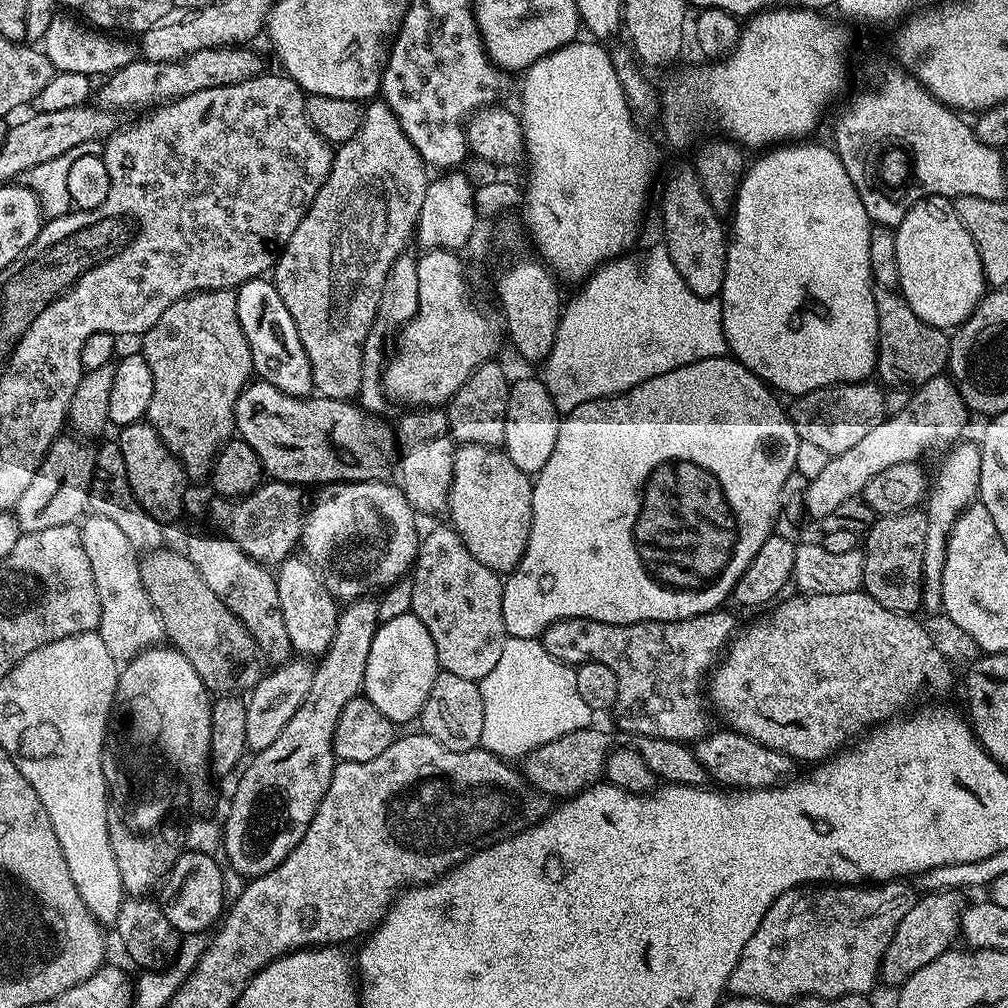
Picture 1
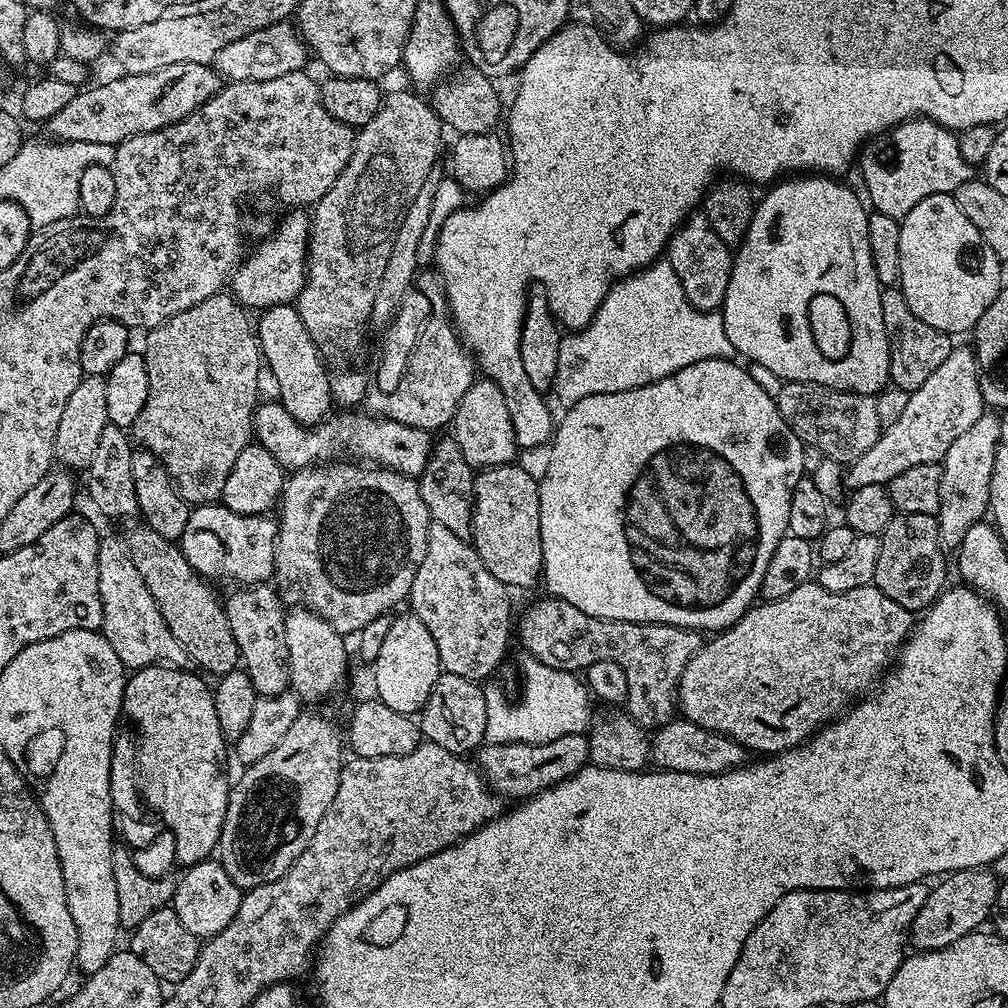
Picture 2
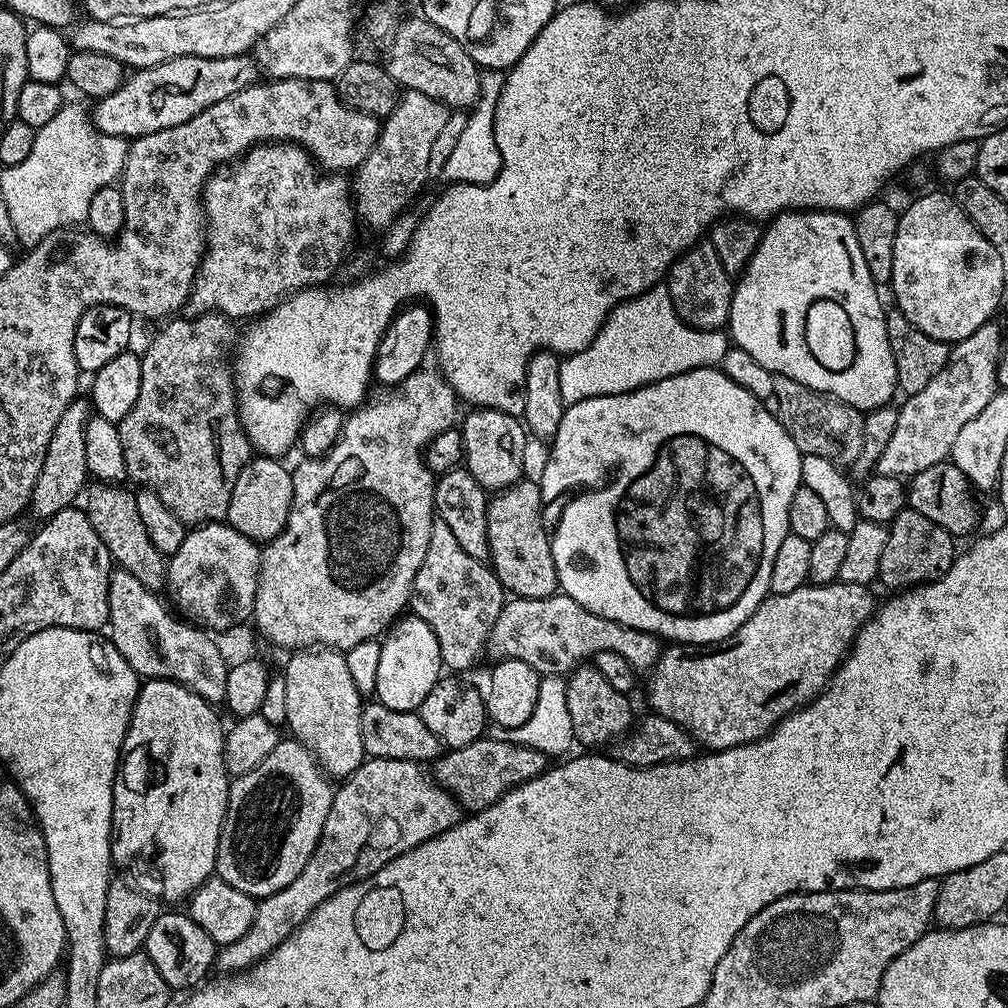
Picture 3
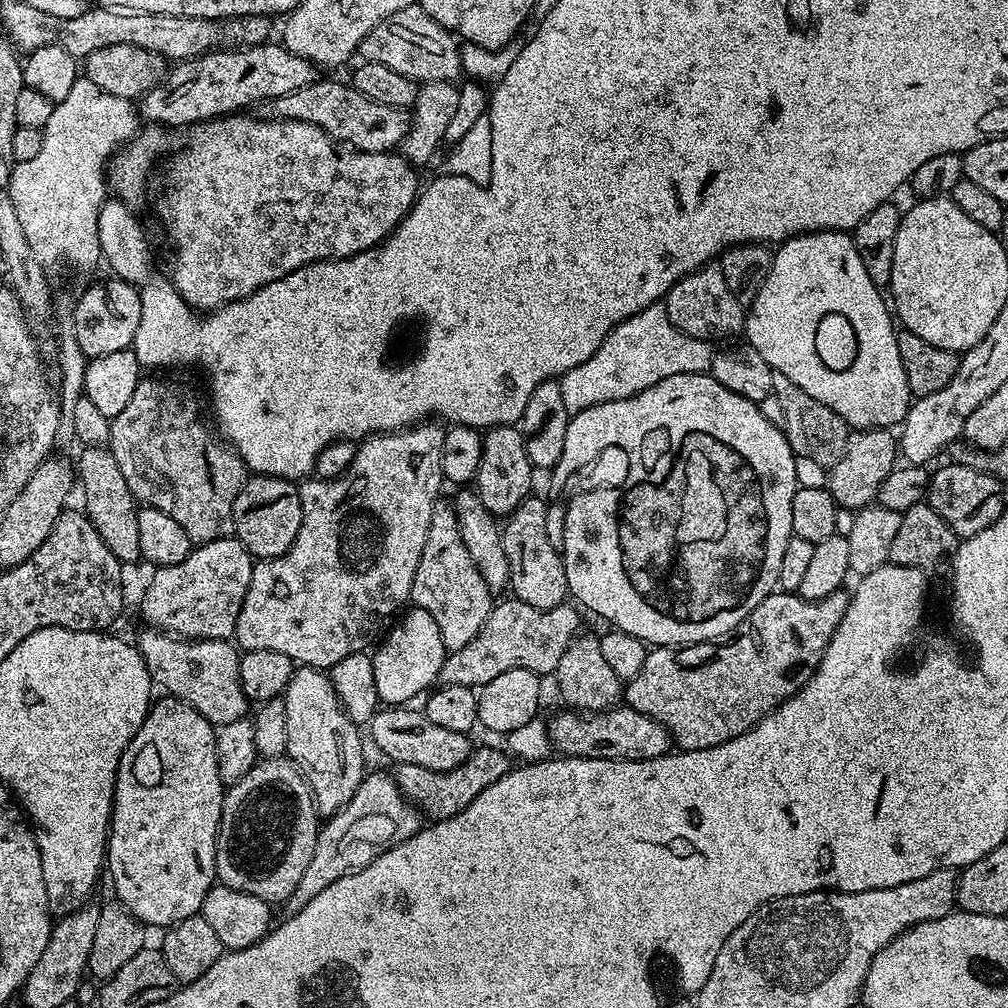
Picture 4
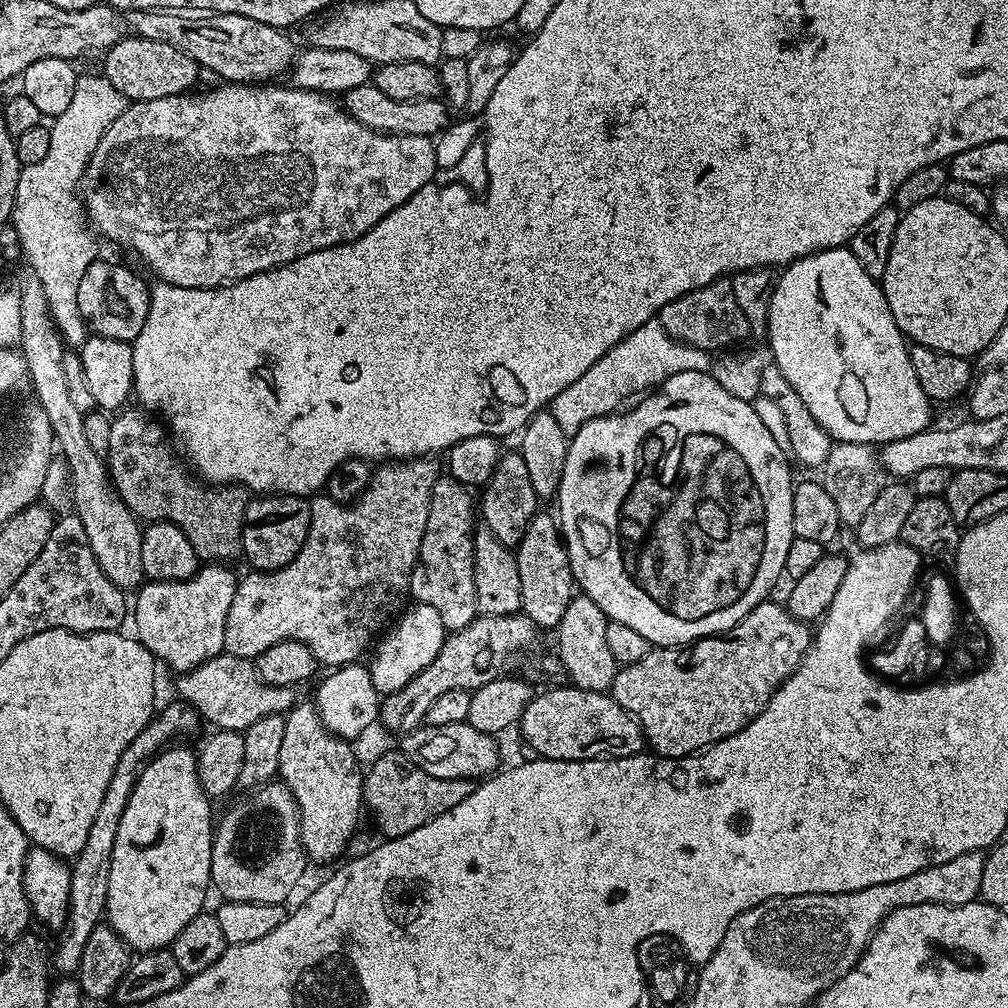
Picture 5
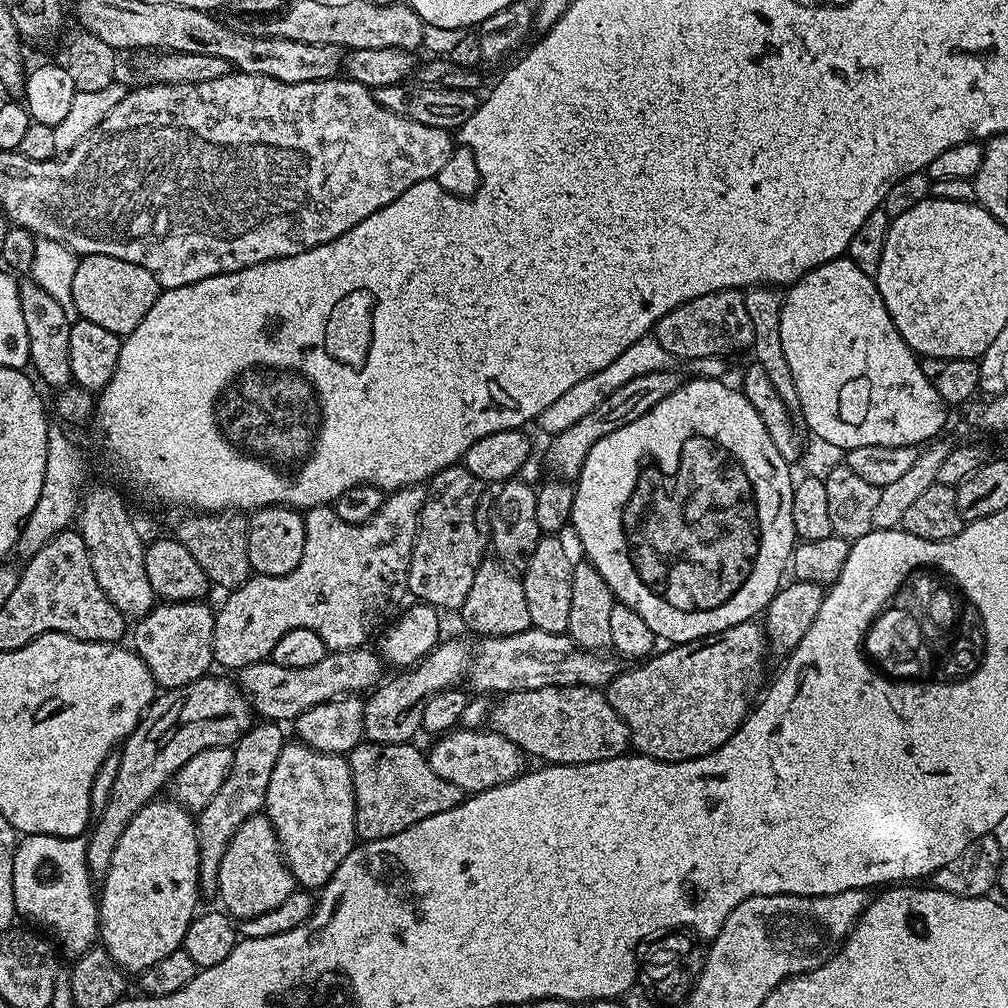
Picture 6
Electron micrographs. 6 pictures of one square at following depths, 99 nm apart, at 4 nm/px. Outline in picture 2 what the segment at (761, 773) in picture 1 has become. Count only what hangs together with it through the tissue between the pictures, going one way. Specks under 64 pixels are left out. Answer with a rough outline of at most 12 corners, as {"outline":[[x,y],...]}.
{"outline":[[673,718],[651,733],[665,772],[713,776],[741,767],[728,736]]}

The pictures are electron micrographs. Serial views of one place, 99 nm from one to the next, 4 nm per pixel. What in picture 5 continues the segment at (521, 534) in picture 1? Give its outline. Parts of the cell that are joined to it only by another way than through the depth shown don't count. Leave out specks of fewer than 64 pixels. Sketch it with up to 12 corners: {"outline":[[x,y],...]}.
{"outline":[[537,511],[514,551],[520,606],[555,630],[574,595],[557,517]]}

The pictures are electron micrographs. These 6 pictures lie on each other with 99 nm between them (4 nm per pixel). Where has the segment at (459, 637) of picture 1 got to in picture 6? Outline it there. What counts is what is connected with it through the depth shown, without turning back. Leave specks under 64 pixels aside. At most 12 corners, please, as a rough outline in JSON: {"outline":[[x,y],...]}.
{"outline":[[427,481],[408,591],[459,610],[490,548],[484,481]]}

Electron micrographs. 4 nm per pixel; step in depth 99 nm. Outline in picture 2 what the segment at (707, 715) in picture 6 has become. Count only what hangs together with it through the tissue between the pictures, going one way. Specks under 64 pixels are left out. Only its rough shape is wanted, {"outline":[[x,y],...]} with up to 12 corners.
{"outline":[[873,583],[757,603],[701,643],[683,719],[797,748],[893,663]]}

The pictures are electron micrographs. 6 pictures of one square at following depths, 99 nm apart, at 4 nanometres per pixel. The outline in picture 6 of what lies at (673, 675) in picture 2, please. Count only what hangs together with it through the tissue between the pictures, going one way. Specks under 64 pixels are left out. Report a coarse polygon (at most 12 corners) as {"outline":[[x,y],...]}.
{"outline":[[436,645],[364,703],[363,739],[406,744],[426,702],[465,679],[470,648]]}

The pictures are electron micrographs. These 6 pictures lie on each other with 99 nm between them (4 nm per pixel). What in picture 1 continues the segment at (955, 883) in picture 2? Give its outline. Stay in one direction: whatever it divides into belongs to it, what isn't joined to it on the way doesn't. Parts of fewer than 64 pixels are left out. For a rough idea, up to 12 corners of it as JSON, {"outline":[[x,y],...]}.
{"outline":[[955,891],[929,892],[898,922],[879,979],[905,984],[958,940]]}

